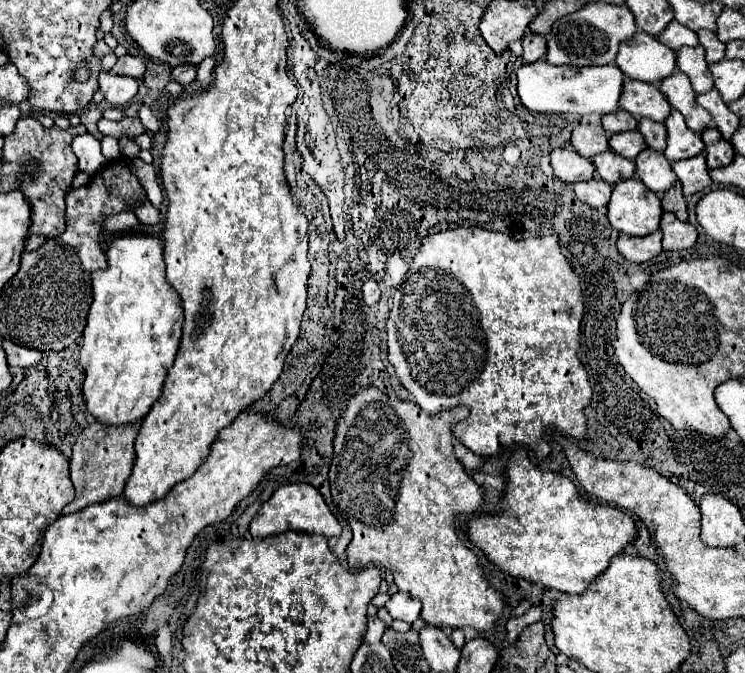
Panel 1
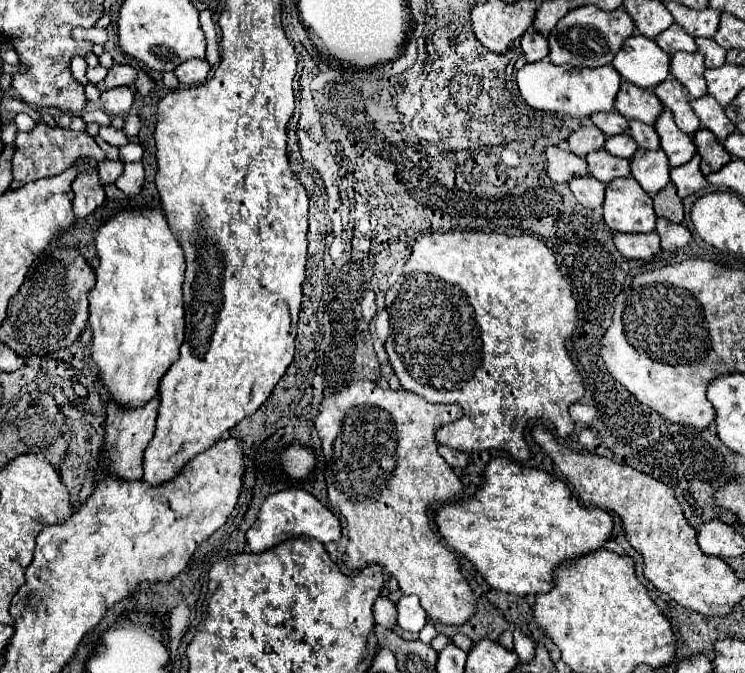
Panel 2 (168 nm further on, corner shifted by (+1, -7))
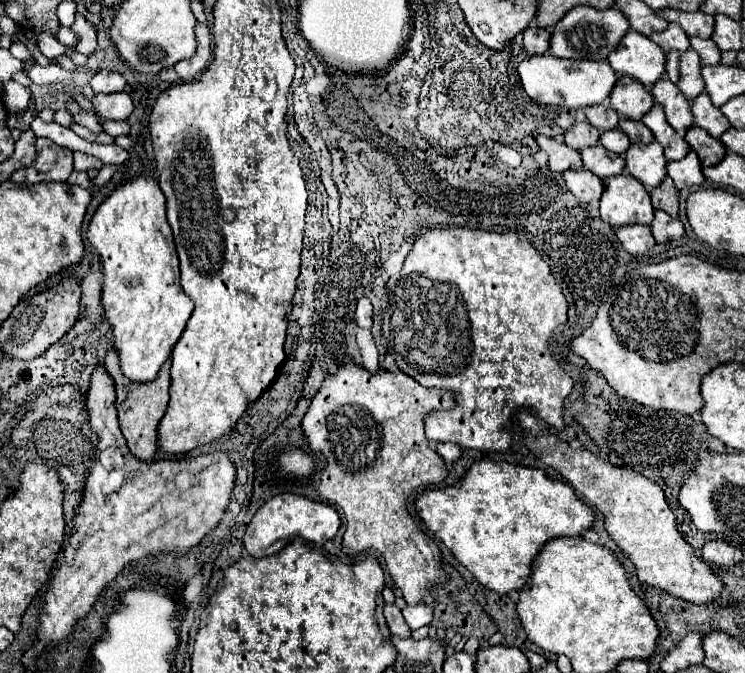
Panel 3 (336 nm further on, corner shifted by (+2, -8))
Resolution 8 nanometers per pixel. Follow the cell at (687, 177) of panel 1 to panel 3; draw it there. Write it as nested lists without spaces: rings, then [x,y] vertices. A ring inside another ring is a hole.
[[[689,150],[689,154],[685,158],[681,158],[677,162],[669,162],[667,172],[673,178],[677,190],[701,186],[703,180],[705,180],[705,176],[701,172],[701,162],[699,162],[699,158],[693,150]]]

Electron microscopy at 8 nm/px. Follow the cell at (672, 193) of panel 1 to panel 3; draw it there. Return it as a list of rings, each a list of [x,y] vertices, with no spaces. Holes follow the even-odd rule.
[[[669,176],[661,182],[661,186],[651,190],[651,202],[653,202],[655,210],[663,210],[671,218],[677,218],[677,214],[679,214],[679,194],[677,194],[677,188],[671,182]]]

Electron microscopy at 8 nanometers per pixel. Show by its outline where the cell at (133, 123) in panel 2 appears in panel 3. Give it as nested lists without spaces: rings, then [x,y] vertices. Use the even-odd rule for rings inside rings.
[[[105,120],[103,132],[111,136],[123,136],[123,134],[129,134],[129,124],[125,120]]]

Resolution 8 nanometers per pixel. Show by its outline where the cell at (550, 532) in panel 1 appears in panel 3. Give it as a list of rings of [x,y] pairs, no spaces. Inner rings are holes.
[[[493,460],[475,462],[457,486],[427,490],[415,500],[415,508],[417,516],[431,534],[453,552],[453,556],[479,580],[479,584],[497,594],[509,594],[511,590],[523,590],[523,586],[527,586],[531,566],[539,550],[543,550],[549,540],[559,536],[579,536],[595,522],[593,510],[575,496],[569,484],[549,478],[541,468]]]

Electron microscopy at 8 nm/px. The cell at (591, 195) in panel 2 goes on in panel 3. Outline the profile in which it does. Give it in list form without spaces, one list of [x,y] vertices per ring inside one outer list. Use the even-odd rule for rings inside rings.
[[[567,170],[567,174],[563,174],[563,178],[565,178],[567,188],[573,192],[573,196],[577,200],[589,204],[589,202],[595,202],[601,198],[603,184],[589,170]]]

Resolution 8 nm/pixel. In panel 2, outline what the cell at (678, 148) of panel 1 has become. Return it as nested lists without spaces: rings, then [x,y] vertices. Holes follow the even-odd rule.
[[[664,109],[660,113],[660,117],[654,123],[654,129],[656,129],[658,137],[660,137],[660,147],[668,155],[672,167],[684,165],[684,163],[688,163],[692,159],[692,155],[696,153],[696,147],[692,143],[692,137],[686,135],[686,133],[682,133],[676,127],[670,109]]]

